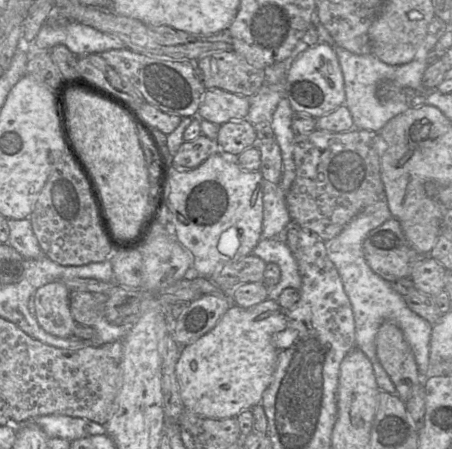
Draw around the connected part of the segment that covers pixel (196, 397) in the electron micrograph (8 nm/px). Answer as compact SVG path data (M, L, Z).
M267 299L247 309L232 304L213 329L182 350L176 378L184 407L220 420L260 404L276 367L276 335L286 328L286 311L277 301Z

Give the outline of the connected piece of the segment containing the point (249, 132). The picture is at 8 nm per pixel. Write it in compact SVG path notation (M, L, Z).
M233 120L220 125L216 141L220 150L238 157L244 150L256 145L257 136L253 124L247 120Z

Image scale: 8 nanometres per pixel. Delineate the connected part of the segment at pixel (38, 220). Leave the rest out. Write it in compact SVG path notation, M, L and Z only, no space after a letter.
M67 151L49 176L29 219L43 255L59 265L103 262L115 250L99 223L89 185Z

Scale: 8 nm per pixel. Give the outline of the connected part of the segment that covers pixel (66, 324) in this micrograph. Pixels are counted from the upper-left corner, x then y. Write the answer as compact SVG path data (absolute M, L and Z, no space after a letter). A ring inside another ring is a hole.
M62 281L46 284L35 292L35 317L53 336L74 337L76 322L70 310L70 292Z

